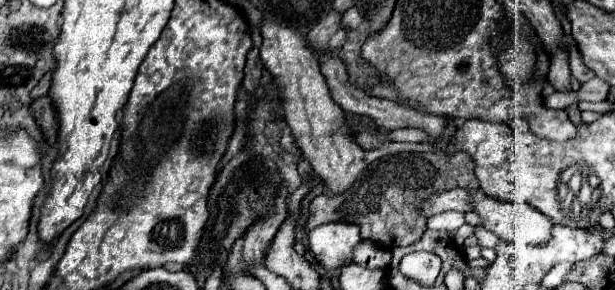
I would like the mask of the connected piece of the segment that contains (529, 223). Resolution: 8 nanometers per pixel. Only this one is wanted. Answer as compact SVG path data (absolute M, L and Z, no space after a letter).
M480 190L472 192L472 204L474 212L478 212L484 220L484 228L500 236L502 240L516 244L532 244L532 246L542 246L548 244L552 238L552 220L548 216L542 216L536 208L530 208L528 204L498 204L498 200L490 200L490 196L484 196Z

